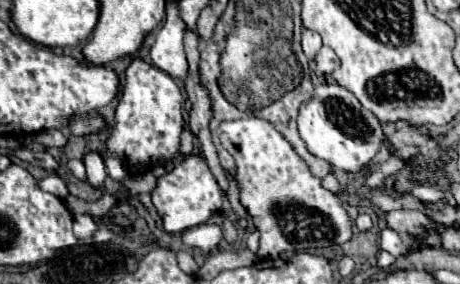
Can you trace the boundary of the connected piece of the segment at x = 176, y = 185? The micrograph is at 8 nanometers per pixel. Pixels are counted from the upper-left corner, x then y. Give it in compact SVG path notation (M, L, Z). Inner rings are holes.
M189 156L181 164L177 164L169 174L157 178L157 186L151 192L153 204L163 218L163 226L171 234L179 234L191 226L205 224L215 212L222 208L221 188L207 168L205 160L199 156Z

